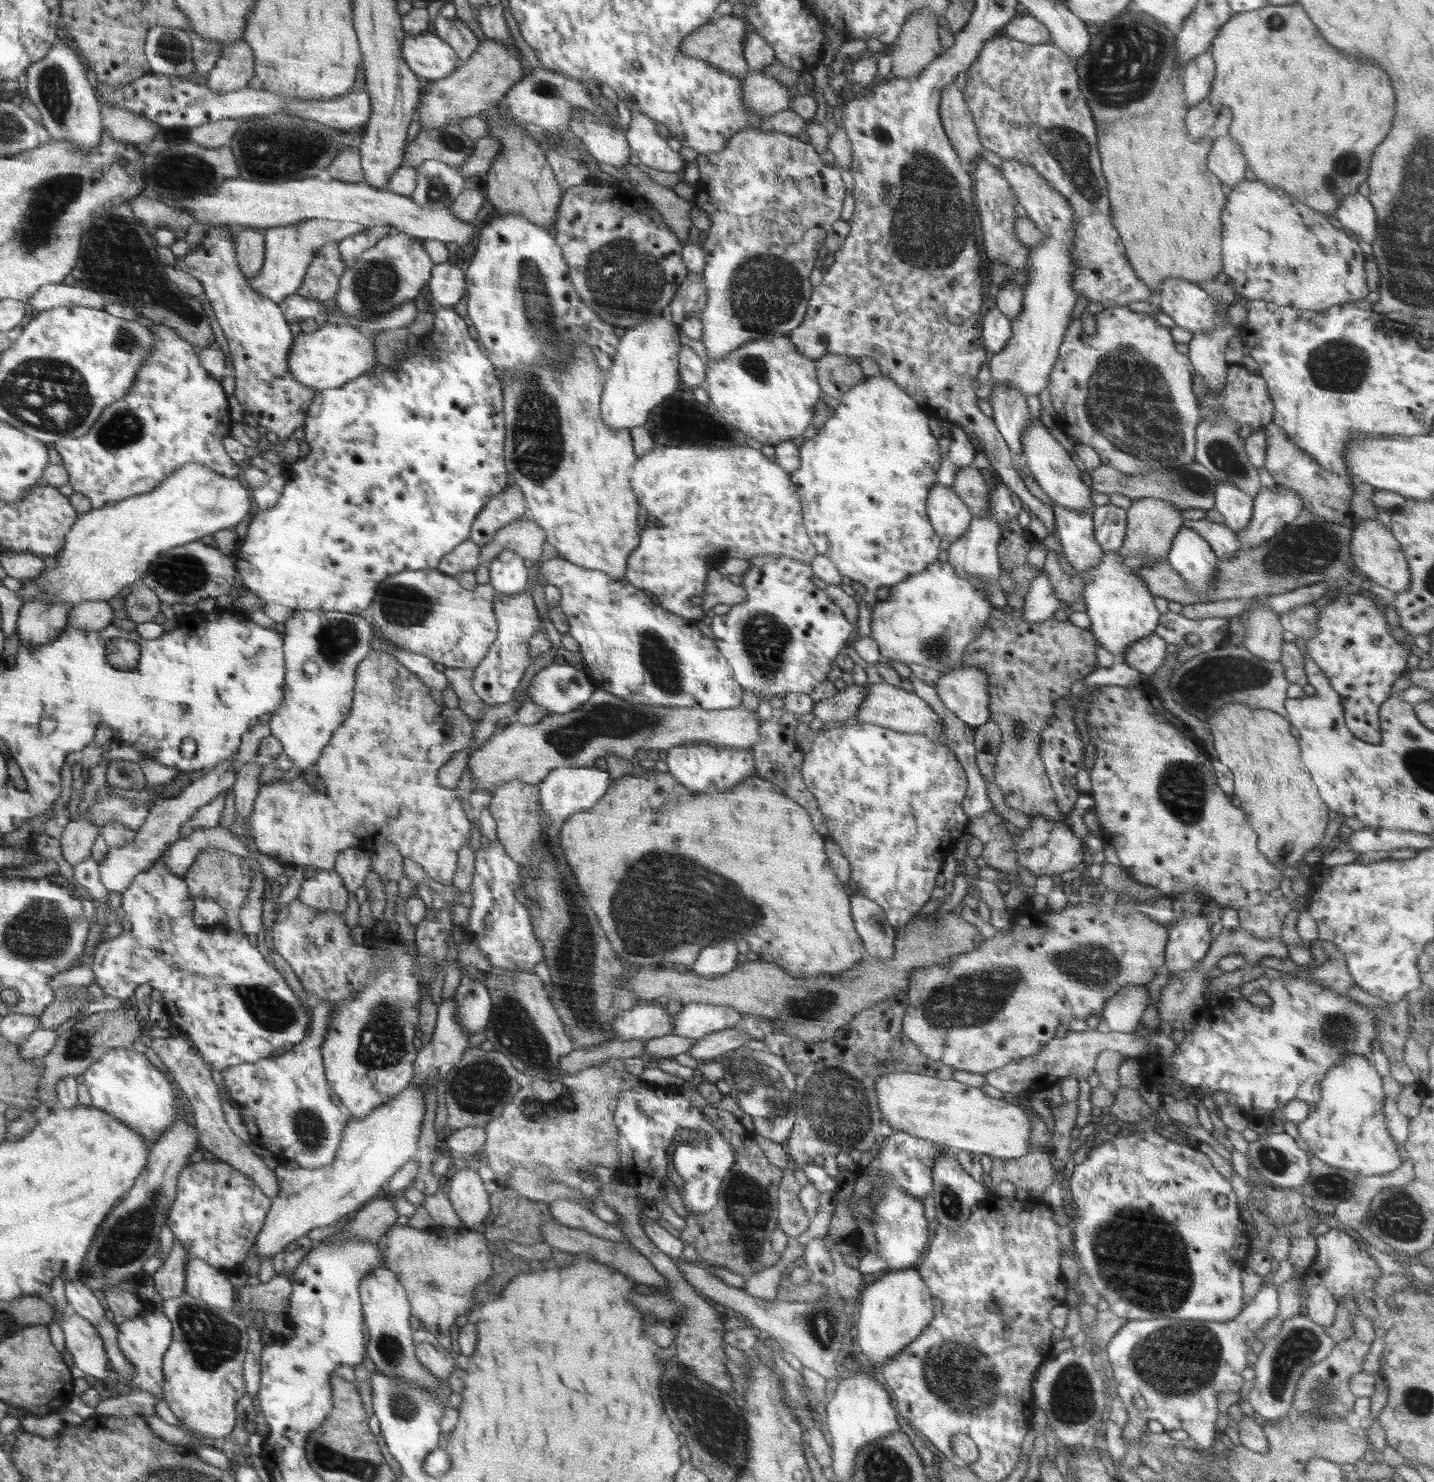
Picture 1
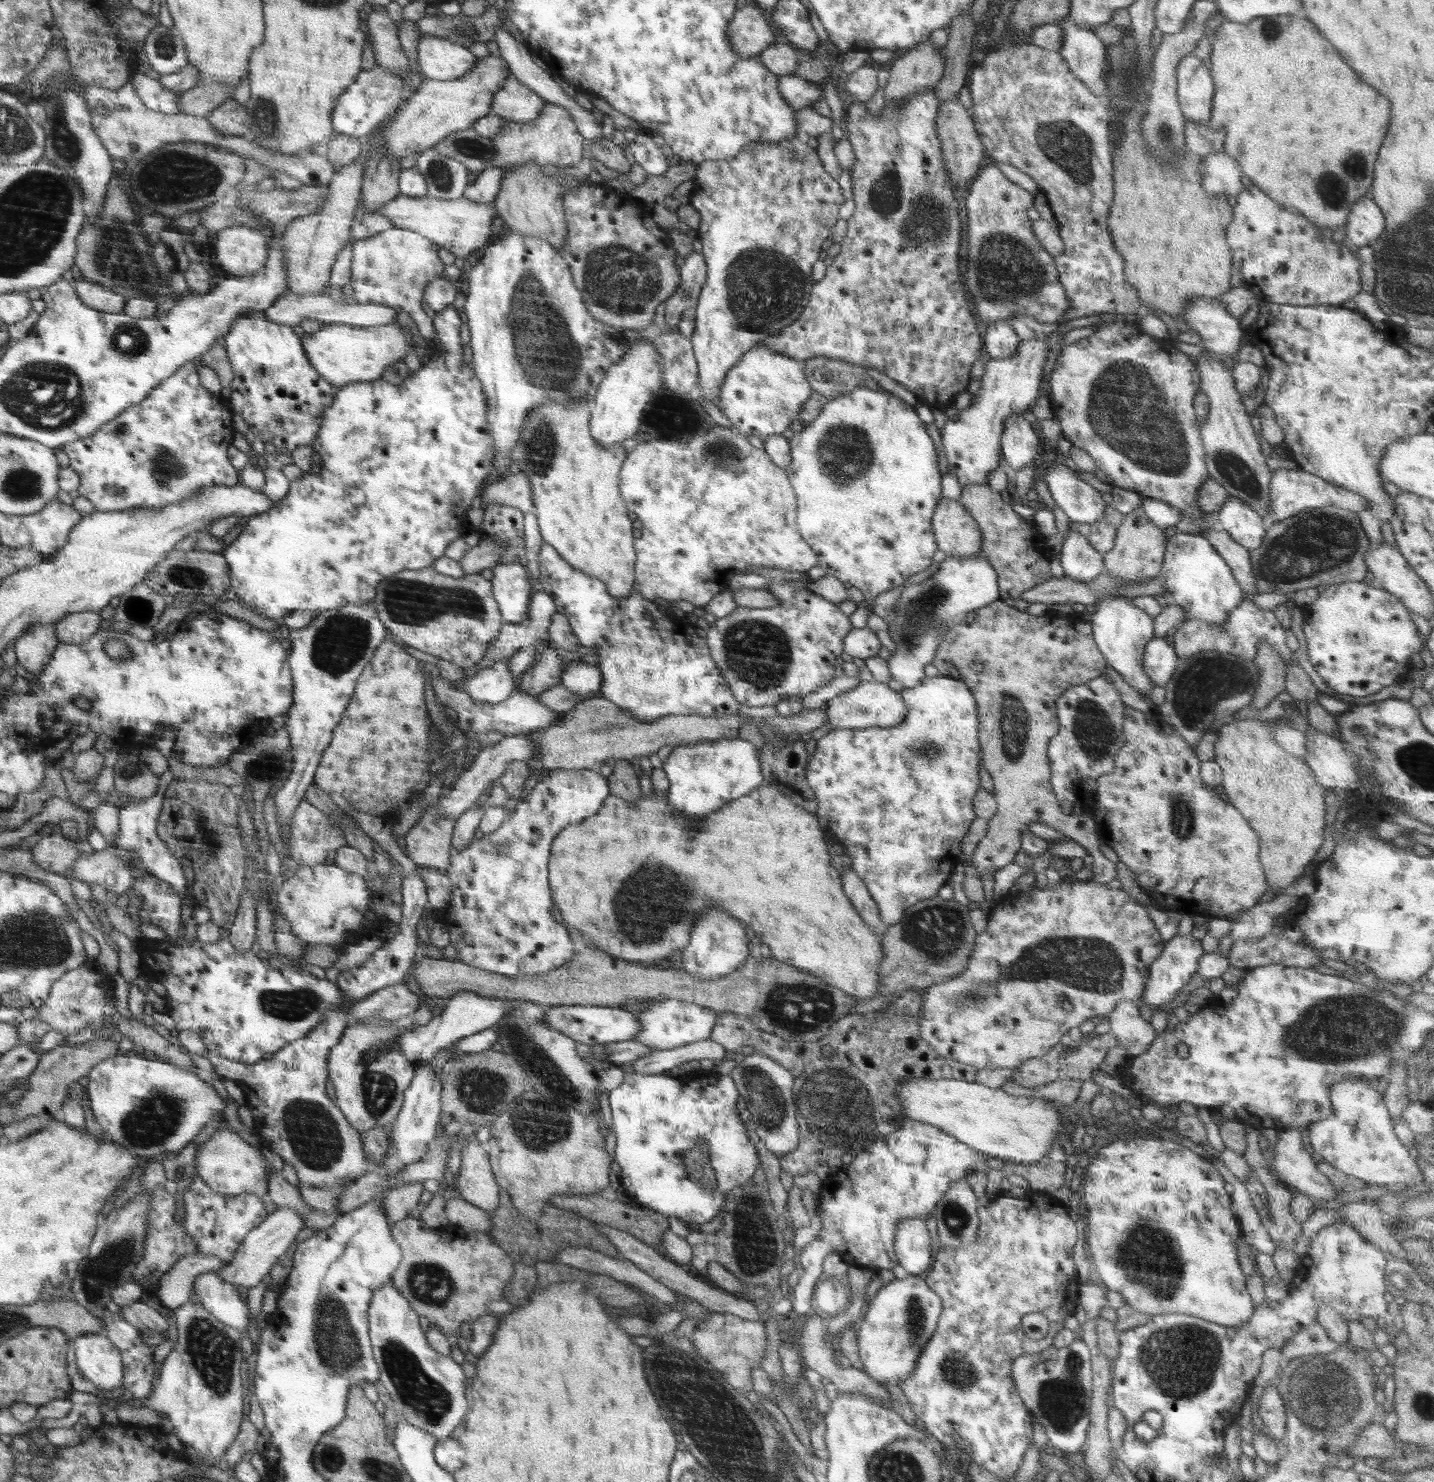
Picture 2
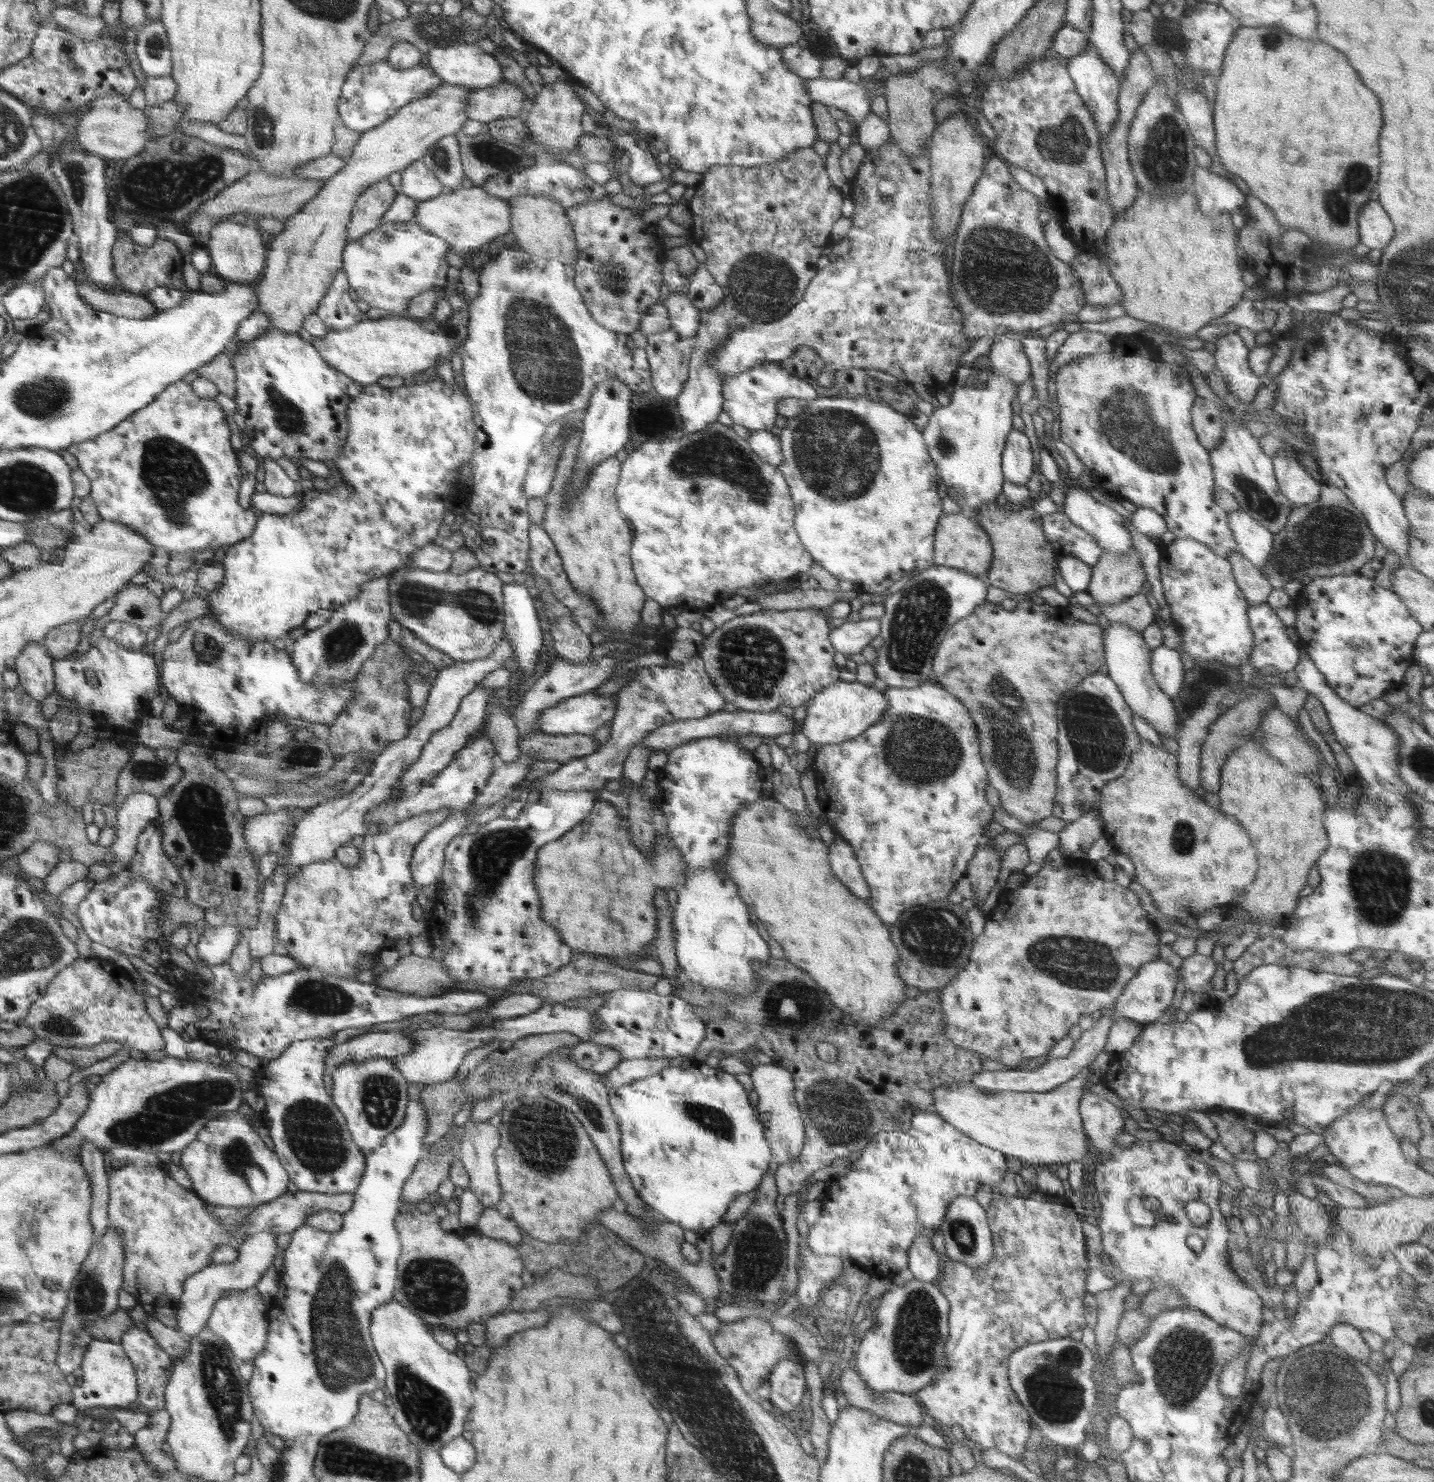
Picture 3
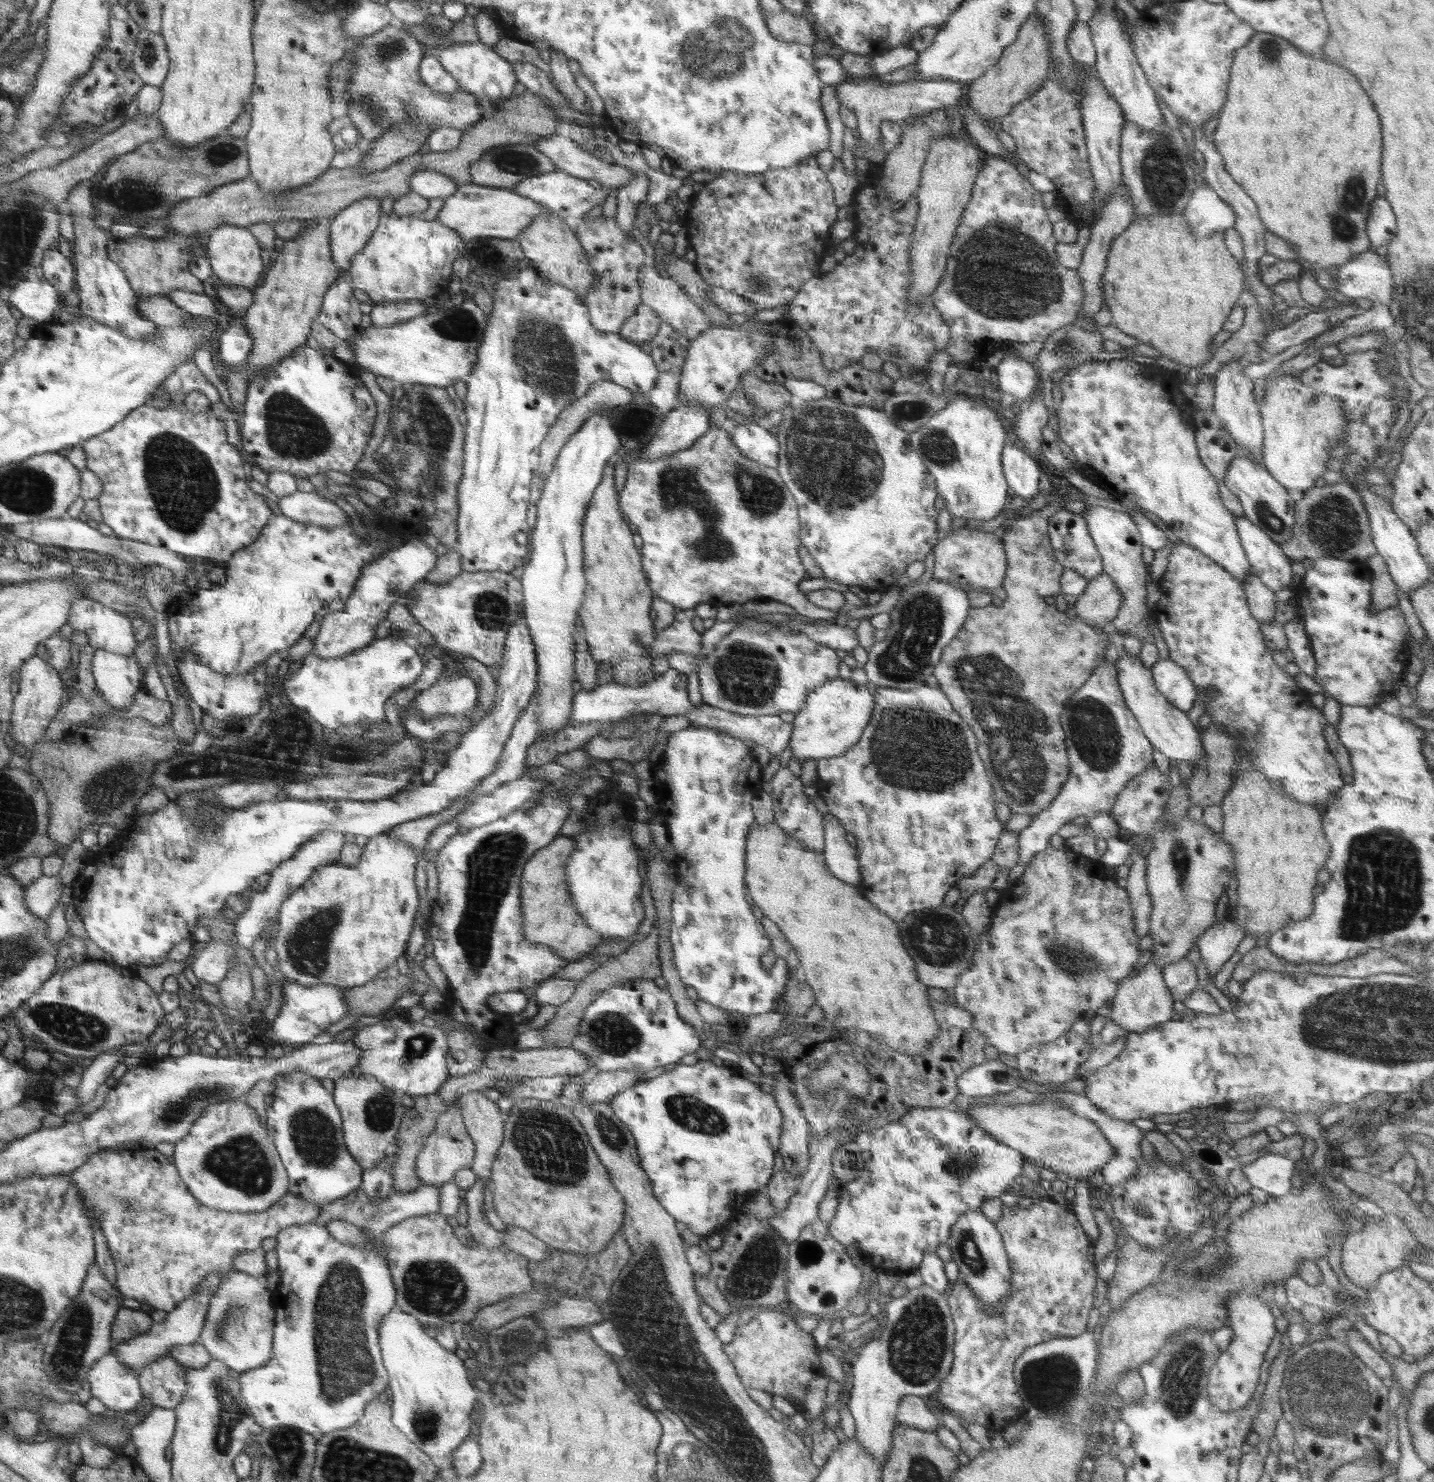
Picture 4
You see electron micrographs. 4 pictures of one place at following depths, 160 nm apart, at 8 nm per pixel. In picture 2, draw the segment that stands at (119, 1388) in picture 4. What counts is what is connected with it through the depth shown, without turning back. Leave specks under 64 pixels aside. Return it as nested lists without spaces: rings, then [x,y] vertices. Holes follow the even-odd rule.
[[[84,1333],[73,1344],[76,1364],[86,1382],[90,1380],[104,1393],[124,1384],[123,1356],[104,1333]]]

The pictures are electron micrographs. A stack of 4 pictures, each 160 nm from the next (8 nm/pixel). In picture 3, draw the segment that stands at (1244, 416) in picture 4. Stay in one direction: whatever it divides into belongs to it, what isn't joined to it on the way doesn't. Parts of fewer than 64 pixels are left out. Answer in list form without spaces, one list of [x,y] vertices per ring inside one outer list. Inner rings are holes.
[[[1225,334],[1214,341],[1216,343],[1215,362],[1230,394],[1236,396],[1242,403],[1250,405],[1261,388],[1263,378],[1256,376],[1248,367],[1250,351],[1237,334]]]

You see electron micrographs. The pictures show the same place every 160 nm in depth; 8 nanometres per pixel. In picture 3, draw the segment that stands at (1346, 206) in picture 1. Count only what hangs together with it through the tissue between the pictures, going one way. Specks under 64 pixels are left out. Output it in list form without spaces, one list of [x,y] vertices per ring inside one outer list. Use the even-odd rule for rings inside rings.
[[[1368,202],[1357,216],[1359,242],[1370,250],[1383,249],[1394,236],[1394,226],[1379,202]]]

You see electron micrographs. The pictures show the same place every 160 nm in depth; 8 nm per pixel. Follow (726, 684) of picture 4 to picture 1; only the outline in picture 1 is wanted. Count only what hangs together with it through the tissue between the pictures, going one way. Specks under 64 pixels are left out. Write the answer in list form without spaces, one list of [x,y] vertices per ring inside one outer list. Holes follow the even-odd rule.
[[[758,555],[747,561],[750,568],[740,575],[740,586],[747,591],[748,600],[731,606],[732,609],[724,615],[713,617],[711,630],[716,648],[731,666],[736,682],[743,690],[754,692],[759,700],[784,696],[789,692],[810,694],[828,678],[836,656],[839,656],[855,626],[848,622],[828,593],[814,585],[810,563],[790,559],[786,555]]]

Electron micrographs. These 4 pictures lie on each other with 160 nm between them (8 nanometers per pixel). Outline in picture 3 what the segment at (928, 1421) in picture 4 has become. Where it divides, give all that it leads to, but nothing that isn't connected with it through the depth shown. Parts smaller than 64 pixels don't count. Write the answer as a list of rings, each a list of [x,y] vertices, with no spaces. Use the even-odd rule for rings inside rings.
[[[856,1369],[838,1372],[834,1378],[850,1406],[870,1411],[872,1415],[892,1423],[910,1427],[923,1423],[922,1405],[914,1394],[886,1391],[876,1392],[859,1377]]]

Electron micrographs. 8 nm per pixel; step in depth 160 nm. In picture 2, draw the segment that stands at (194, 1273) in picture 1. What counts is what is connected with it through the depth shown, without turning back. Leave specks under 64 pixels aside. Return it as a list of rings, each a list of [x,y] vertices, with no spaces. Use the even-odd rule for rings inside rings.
[[[218,1271],[203,1272],[194,1280],[191,1289],[212,1317],[242,1334],[248,1328],[248,1308],[242,1304],[235,1286],[222,1280],[218,1274]]]

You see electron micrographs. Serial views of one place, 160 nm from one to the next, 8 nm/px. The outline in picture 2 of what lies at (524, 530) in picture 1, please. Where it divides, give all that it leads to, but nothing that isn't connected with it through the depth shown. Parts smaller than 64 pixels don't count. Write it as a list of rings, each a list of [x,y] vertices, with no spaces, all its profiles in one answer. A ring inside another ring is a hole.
[[[482,537],[474,547],[459,560],[460,566],[465,574],[480,573],[486,568],[492,569],[499,562],[503,554],[503,546],[500,543],[494,544],[488,537]]]

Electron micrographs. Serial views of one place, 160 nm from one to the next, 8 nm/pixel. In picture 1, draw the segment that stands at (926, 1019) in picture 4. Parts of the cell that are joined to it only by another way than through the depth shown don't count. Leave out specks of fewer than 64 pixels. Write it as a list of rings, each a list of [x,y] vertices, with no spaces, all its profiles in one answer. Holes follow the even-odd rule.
[[[670,771],[636,772],[633,775],[623,776],[612,781],[607,795],[600,800],[591,811],[572,815],[560,828],[563,851],[567,855],[568,864],[572,864],[572,872],[580,884],[591,909],[600,916],[600,926],[607,934],[608,941],[617,954],[626,958],[630,964],[641,967],[659,967],[664,962],[674,964],[693,965],[700,954],[701,948],[716,940],[746,940],[750,951],[755,952],[760,961],[777,964],[784,968],[790,976],[817,977],[822,974],[839,975],[848,972],[864,958],[866,949],[864,941],[856,933],[851,915],[851,894],[846,887],[840,884],[834,870],[830,868],[830,860],[824,850],[825,842],[822,836],[812,826],[812,819],[808,812],[799,806],[796,801],[785,796],[785,792],[773,782],[750,775],[742,780],[736,788],[728,792],[696,793],[681,785],[672,776]]]

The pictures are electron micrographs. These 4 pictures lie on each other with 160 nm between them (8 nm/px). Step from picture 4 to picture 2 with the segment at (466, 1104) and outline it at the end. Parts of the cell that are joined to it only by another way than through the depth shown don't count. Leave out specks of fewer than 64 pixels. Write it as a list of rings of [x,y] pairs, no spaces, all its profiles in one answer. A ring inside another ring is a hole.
[[[470,1137],[469,1141],[463,1146],[462,1162],[459,1168],[457,1180],[458,1187],[456,1192],[460,1193],[462,1199],[474,1206],[481,1207],[488,1212],[494,1211],[500,1204],[499,1183],[491,1171],[490,1157],[487,1156],[486,1145],[480,1144],[476,1137]]]

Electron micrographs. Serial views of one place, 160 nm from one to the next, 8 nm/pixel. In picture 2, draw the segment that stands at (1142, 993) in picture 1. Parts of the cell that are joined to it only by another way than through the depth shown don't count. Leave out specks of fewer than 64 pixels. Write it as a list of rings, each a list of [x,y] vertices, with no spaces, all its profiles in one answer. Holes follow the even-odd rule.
[[[1120,1001],[1108,1016],[1108,1022],[1111,1026],[1110,1032],[1115,1036],[1117,1045],[1123,1046],[1133,1056],[1146,1052],[1157,1036],[1150,1022],[1140,1017],[1135,1001]]]

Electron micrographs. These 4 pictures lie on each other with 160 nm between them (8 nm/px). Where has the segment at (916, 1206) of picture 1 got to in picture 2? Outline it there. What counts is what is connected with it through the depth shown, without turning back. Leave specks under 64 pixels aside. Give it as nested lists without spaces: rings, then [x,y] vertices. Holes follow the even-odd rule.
[[[914,1217],[911,1219],[901,1220],[895,1228],[895,1238],[893,1240],[893,1252],[898,1259],[897,1264],[902,1266],[906,1272],[914,1276],[923,1276],[931,1269],[933,1239],[928,1235],[928,1228],[925,1219],[922,1217]]]

